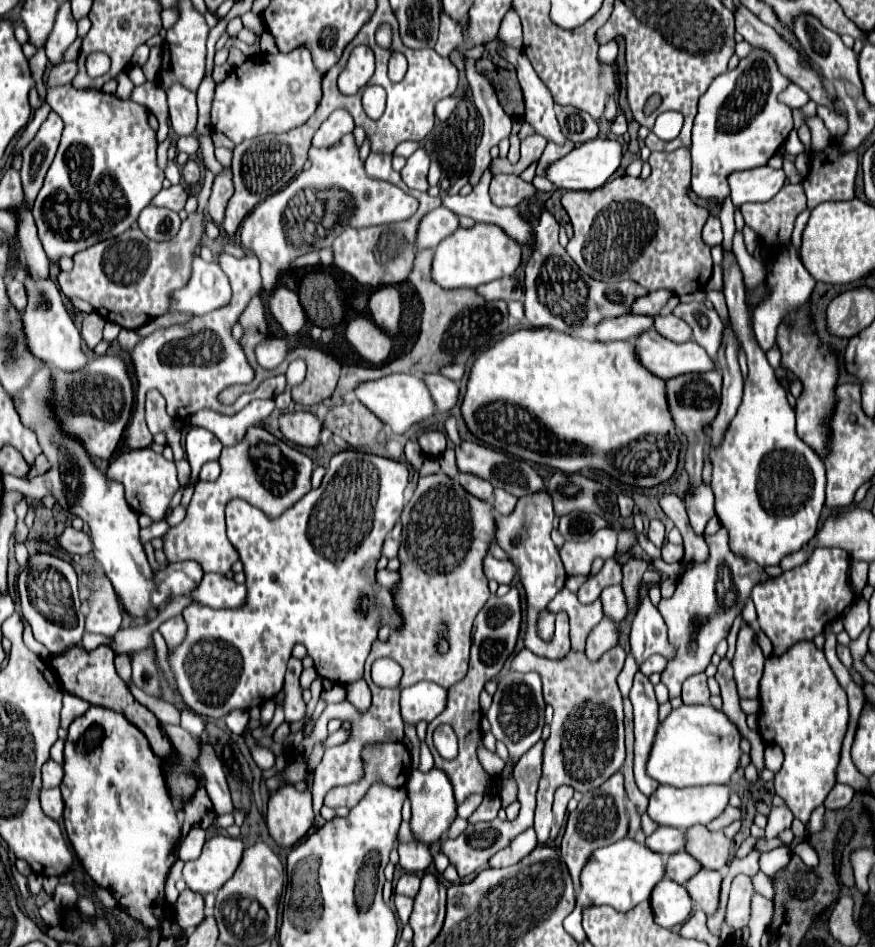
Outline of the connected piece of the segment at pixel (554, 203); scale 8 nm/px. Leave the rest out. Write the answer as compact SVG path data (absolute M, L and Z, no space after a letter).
M558 189L552 193L552 196L545 202L547 212L551 213L560 225L563 225L569 239L573 237L573 227L569 216L561 205L561 196L565 190Z

